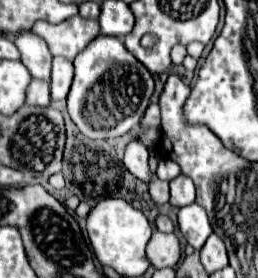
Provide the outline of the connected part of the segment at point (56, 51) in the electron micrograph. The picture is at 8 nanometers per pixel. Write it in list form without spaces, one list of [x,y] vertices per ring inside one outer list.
[[[72,16],[66,22],[50,24],[36,22],[32,30],[46,40],[50,52],[54,56],[62,56],[66,60],[74,60],[96,36],[100,36],[98,20],[86,20],[82,16]]]

